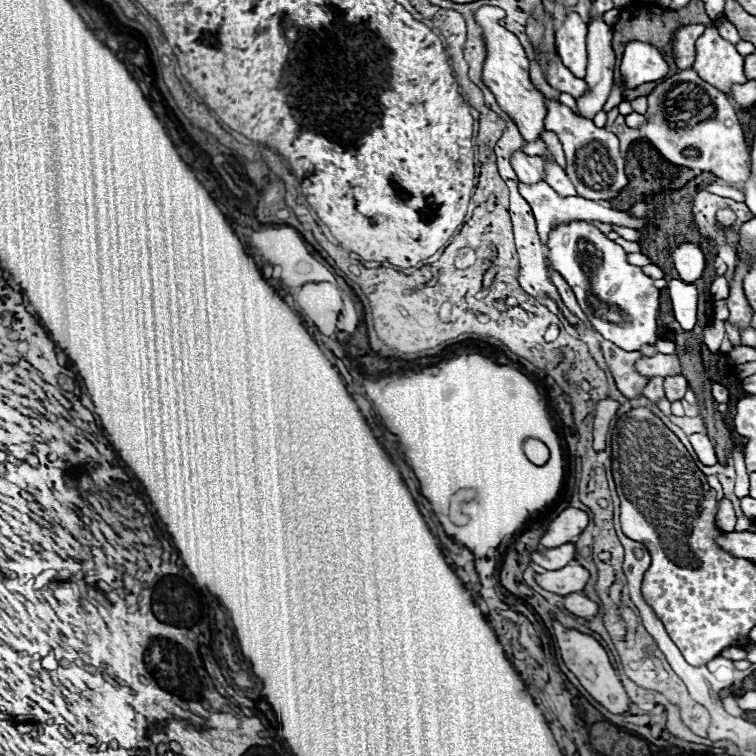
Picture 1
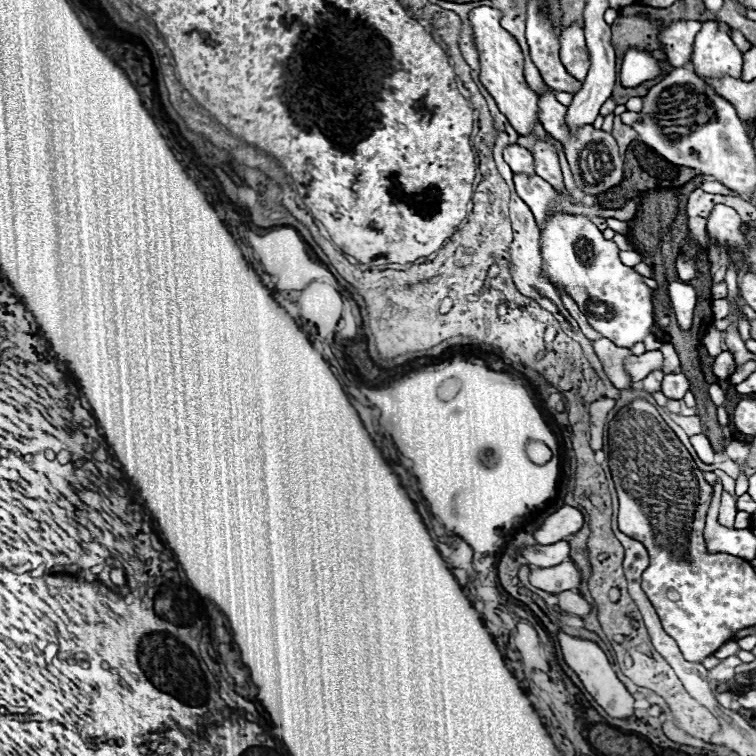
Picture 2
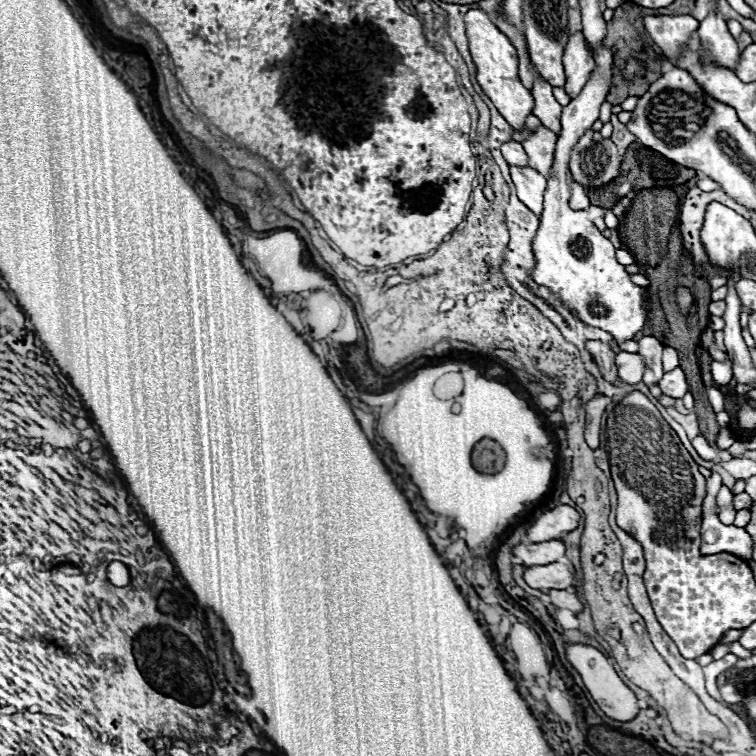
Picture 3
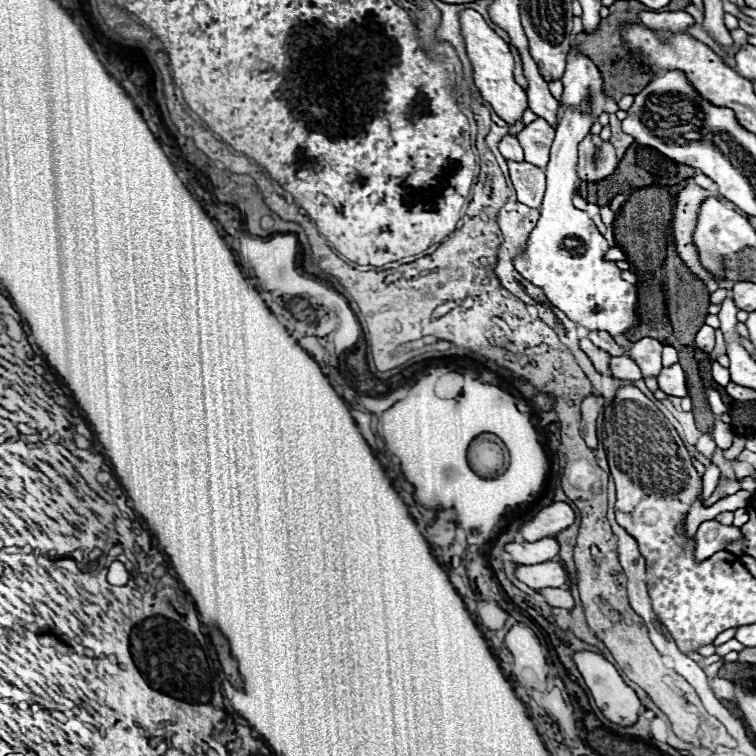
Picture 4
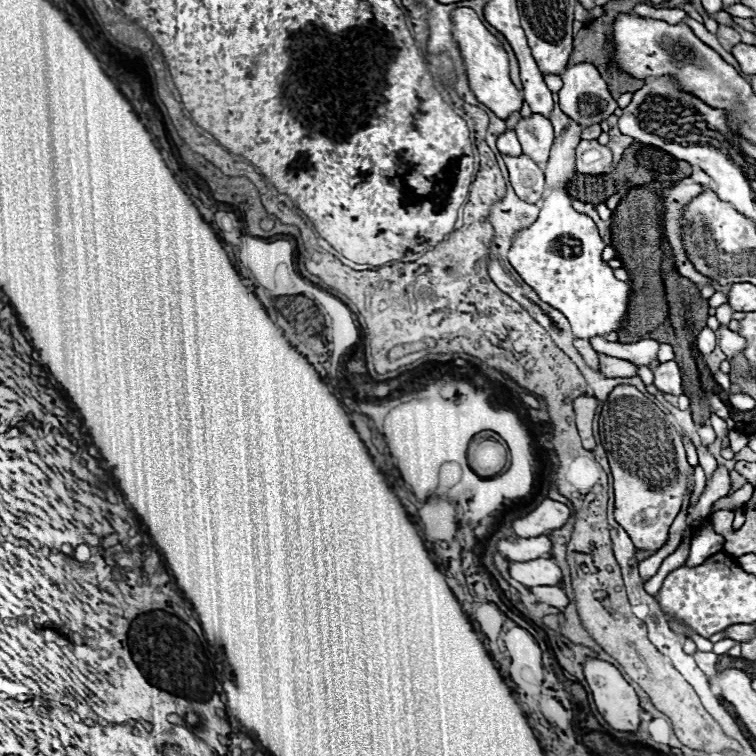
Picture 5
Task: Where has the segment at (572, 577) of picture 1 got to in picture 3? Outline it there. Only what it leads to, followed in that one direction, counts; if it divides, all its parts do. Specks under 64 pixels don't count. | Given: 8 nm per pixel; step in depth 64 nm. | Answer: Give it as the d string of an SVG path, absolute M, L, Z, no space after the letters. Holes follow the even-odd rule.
M552 562L546 566L528 566L524 568L524 580L530 588L536 590L566 590L572 586L572 574L566 564Z

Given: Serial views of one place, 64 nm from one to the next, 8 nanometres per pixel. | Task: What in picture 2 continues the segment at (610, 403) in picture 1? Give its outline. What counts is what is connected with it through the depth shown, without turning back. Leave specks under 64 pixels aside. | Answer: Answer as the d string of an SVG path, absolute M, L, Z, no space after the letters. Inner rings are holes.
M600 398L590 404L590 448L600 450L602 448L602 434L604 434L604 420L606 414L614 408L612 398Z

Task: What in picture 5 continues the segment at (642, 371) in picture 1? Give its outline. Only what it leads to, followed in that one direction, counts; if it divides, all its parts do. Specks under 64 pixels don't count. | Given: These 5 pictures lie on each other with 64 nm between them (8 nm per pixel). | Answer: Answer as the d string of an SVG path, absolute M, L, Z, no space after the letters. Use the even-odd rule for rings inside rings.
M598 354L598 358L600 358L598 372L606 378L632 378L632 376L636 376L636 368L628 360L612 358L606 354Z

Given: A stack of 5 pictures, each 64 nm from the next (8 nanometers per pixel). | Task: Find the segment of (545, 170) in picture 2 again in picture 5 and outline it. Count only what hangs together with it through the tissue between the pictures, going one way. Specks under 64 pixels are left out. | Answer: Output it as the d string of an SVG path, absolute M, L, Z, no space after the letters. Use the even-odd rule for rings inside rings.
M532 114L530 118L520 118L516 124L516 134L520 138L522 150L536 160L536 164L544 166L548 160L548 152L552 148L554 132L552 124L542 114Z

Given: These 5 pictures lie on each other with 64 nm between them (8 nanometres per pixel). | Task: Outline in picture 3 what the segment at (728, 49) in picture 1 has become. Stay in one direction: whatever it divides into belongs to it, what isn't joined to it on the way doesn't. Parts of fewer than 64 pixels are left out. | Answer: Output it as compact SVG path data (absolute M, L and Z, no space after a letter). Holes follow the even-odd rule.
M714 8L698 26L698 34L700 34L700 42L698 48L700 52L710 54L712 60L716 60L716 64L734 70L738 64L738 56L740 50L736 46L736 40L732 38L732 34L726 28L726 20L722 18L722 14Z

